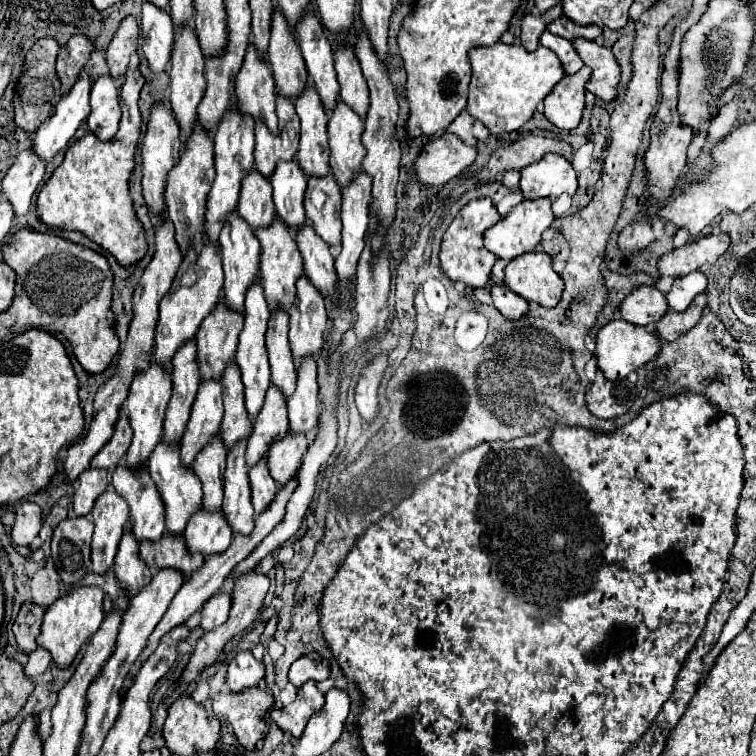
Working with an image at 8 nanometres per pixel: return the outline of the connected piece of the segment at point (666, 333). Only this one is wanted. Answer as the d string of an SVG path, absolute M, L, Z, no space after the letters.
M699 294L687 310L665 314L665 318L661 318L661 322L657 322L659 338L665 342L673 342L681 334L689 332L701 320L705 308L707 308L707 294Z

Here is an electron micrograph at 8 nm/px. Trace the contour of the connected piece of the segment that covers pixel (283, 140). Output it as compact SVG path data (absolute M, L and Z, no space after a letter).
M277 96L279 134L269 134L263 122L255 124L255 168L271 178L277 162L293 160L299 150L299 118L291 100Z

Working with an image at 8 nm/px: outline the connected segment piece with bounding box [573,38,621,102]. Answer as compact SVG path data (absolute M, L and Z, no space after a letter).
M577 38L573 42L577 54L581 60L593 70L587 92L595 94L603 102L613 102L619 92L619 80L621 80L621 70L619 62L613 56L613 52L605 46L599 46L597 42L591 40L581 40Z

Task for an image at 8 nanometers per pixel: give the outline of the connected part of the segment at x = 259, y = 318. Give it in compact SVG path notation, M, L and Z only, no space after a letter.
M257 282L257 284L253 284L253 288L249 288L249 294L245 298L245 326L243 326L243 332L239 338L237 362L235 362L241 370L243 384L245 384L245 408L253 418L261 412L263 402L265 402L265 392L271 386L271 366L269 366L267 348L265 348L265 332L267 332L269 318L271 318L271 312L263 298L261 284Z

